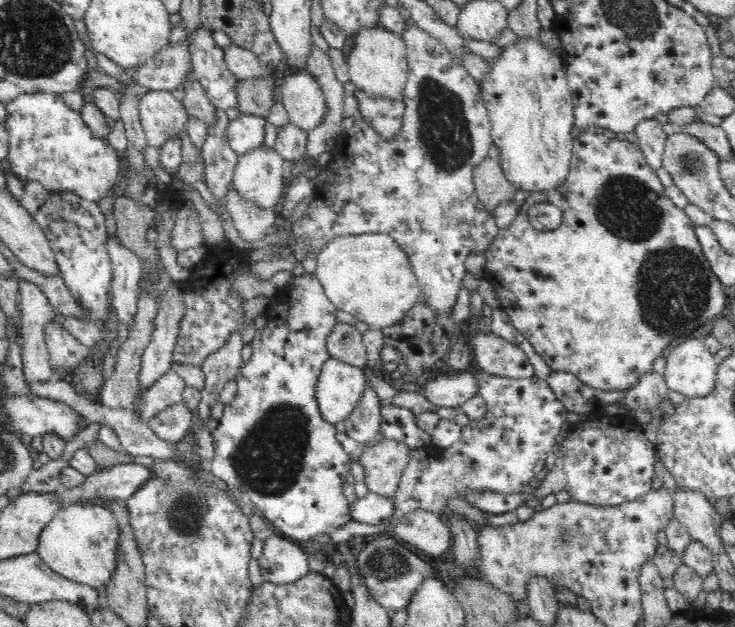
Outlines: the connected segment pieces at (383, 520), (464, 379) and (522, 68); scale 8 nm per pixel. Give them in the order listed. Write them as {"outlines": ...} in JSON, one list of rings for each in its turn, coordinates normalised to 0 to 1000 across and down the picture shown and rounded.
{"outlines":[[[[502,781],[497,793],[490,793],[478,823],[490,834],[502,836],[517,845],[528,845],[537,829],[540,815],[537,788],[522,791]]],[[[645,584],[600,596],[576,611],[573,625],[596,649],[620,651],[652,628],[653,614]]],[[[739,61],[705,64],[691,72],[669,105],[667,118],[652,129],[656,158],[663,185],[668,196],[671,230],[680,238],[678,262],[683,279],[697,293],[697,298],[713,306],[740,306],[751,313],[751,306],[773,284],[777,273],[781,220],[778,204],[782,201],[782,177],[777,144],[771,129],[766,86],[752,89],[741,72]]]]}

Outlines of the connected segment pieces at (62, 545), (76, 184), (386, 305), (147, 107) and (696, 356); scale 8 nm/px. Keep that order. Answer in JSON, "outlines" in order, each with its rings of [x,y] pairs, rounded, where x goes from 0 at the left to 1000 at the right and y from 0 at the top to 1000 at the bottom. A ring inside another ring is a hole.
{"outlines":[[[[109,802],[79,812],[56,848],[50,884],[73,912],[127,938],[147,931],[158,915],[165,888],[163,834],[147,804]]],[[[68,145],[29,148],[10,164],[14,206],[10,254],[29,287],[59,293],[69,309],[97,308],[133,324],[161,292],[161,249],[114,196],[112,182],[97,175],[86,150]]],[[[520,370],[463,373],[431,402],[429,439],[459,494],[479,501],[505,525],[539,517],[573,470],[555,404]]],[[[200,144],[188,159],[186,175],[203,233],[214,239],[231,223],[245,225],[245,214],[256,204],[256,174],[231,144]]],[[[939,537],[906,568],[902,601],[910,620],[931,632],[961,632],[971,612],[976,577],[954,541]]]]}

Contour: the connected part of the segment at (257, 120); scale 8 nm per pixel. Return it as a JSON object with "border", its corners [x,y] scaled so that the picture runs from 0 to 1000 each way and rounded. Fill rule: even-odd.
{"border":[[[328,182],[312,195],[309,220],[322,247],[331,247],[361,231],[363,191],[359,187]]]}

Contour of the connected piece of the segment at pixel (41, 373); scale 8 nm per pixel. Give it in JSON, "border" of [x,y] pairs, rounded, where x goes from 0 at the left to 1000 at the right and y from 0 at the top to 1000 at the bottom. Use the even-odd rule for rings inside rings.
{"border":[[[22,445],[22,451],[24,451],[26,488],[30,496],[29,561],[31,566],[31,595],[38,608],[63,606],[63,603],[72,600],[72,593],[71,589],[68,589],[68,579],[65,579],[64,530],[61,523],[64,517],[73,512],[78,498],[52,453],[42,447],[33,445]]]}

